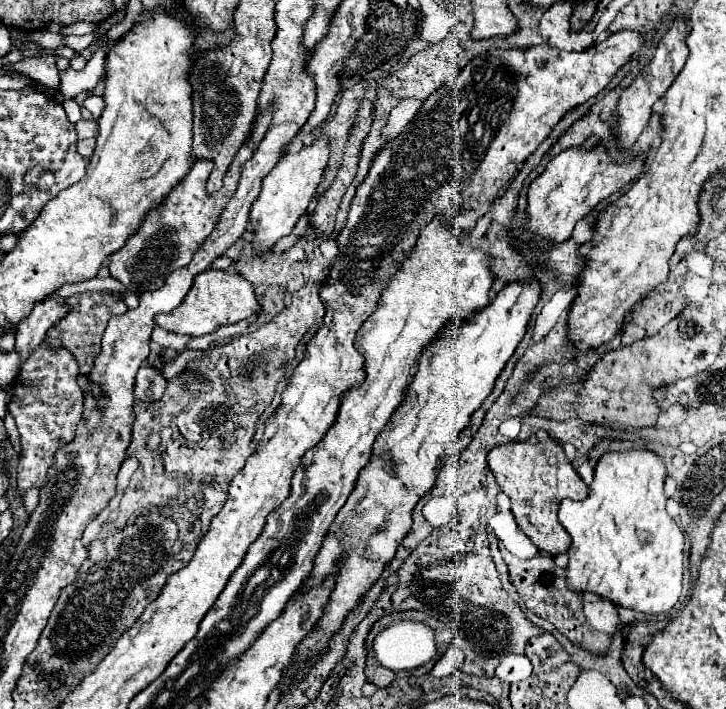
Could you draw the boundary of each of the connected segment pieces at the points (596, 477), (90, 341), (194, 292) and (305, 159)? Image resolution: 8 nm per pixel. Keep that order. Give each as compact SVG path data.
M631 448L627 452L605 452L601 456L593 474L589 496L581 502L565 498L559 506L559 522L573 538L567 564L569 588L575 588L577 592L595 592L619 606L647 614L669 612L675 606L681 594L685 536L681 526L665 510L665 478L665 462L651 450Z
M83 292L83 294L75 294L71 298L67 298L67 302L73 306L73 310L47 332L45 342L49 346L63 344L75 356L75 360L81 368L81 374L89 374L93 368L93 360L99 354L101 336L107 328L109 318L115 314L123 314L127 308L119 298L121 298L119 292L113 292L113 294L111 292Z
M209 268L195 276L191 290L183 298L183 302L177 306L177 310L173 310L169 314L157 314L155 324L167 332L203 336L203 334L211 334L219 326L249 318L251 314L255 314L257 308L259 308L259 304L257 304L257 296L255 296L255 286L251 282L247 282L243 276L233 274L233 272Z
M319 138L311 146L301 148L299 152L287 152L277 162L277 166L263 178L261 192L259 192L257 200L253 202L251 214L249 214L249 224L253 226L253 232L257 232L255 242L253 242L255 256L263 256L265 252L271 252L283 236L289 236L293 232L295 224L305 214L305 210L317 190L317 184L321 180L327 158L329 158L327 140Z

